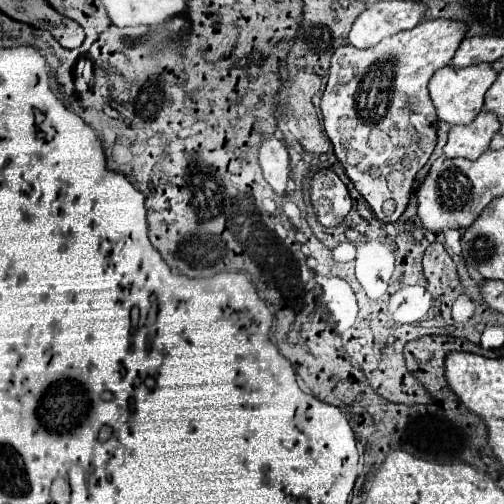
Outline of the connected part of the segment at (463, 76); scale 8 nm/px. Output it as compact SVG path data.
M478 63L478 65L470 65L470 67L448 65L440 71L436 71L430 79L428 89L430 89L430 97L436 107L438 117L450 125L472 123L472 119L476 119L476 115L484 109L484 95L494 81L496 81L496 71L488 63Z

